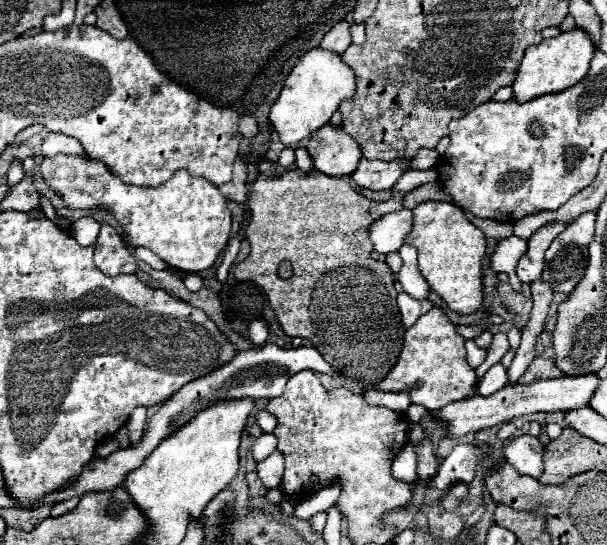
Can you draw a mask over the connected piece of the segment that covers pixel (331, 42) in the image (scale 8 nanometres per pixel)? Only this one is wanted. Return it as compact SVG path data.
M338 21L322 39L320 47L326 51L334 51L334 53L344 53L350 45L350 25L346 21Z

